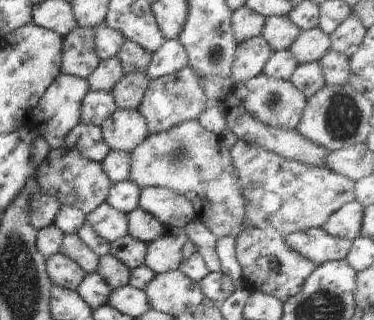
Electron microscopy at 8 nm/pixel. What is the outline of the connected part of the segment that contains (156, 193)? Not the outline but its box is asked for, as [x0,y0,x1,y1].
[139,187,197,229]

